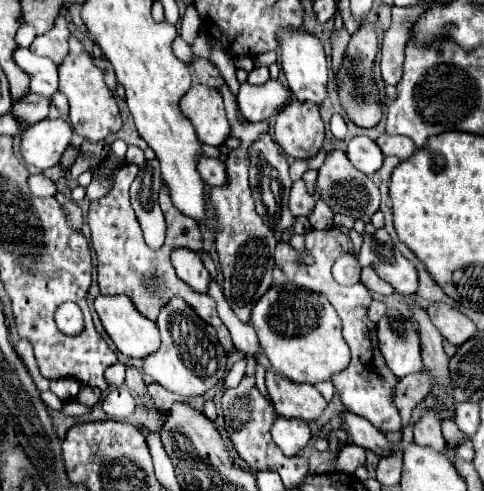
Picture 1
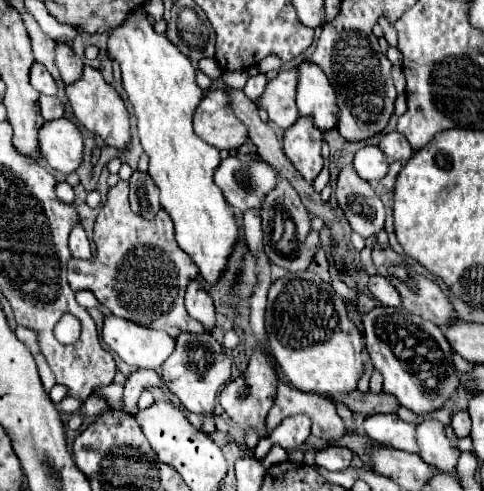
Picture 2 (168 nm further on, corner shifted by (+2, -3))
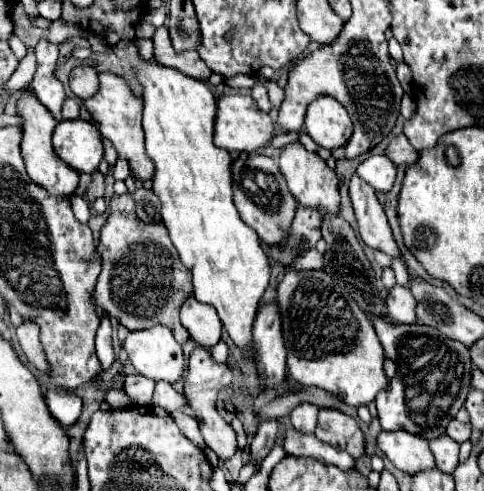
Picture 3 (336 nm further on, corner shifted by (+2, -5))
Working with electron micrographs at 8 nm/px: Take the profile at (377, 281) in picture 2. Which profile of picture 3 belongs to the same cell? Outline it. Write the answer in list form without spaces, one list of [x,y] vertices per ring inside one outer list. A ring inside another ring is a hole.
[[[395,286],[387,298],[387,308],[389,308],[389,316],[397,322],[397,324],[415,324],[417,316],[415,316],[415,304],[417,300],[413,298],[411,290],[405,286]]]

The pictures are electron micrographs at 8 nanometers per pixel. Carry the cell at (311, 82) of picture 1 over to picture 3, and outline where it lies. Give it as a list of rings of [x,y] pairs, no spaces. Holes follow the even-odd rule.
[[[321,96],[311,102],[305,116],[305,130],[315,144],[335,150],[345,146],[353,134],[353,122],[347,110],[333,98]]]

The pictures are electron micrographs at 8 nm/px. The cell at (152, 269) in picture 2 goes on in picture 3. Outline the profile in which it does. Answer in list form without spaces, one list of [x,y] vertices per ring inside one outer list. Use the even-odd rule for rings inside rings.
[[[129,194],[115,196],[109,204],[109,218],[101,230],[97,246],[103,258],[103,270],[95,286],[95,304],[117,318],[127,330],[143,330],[157,324],[167,326],[179,344],[189,340],[179,322],[179,308],[189,298],[191,274],[179,260],[169,240],[165,224],[145,224],[135,214],[135,202]]]

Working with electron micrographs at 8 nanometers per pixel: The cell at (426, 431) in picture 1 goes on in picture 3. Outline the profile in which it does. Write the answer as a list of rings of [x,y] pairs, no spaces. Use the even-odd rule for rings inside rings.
[[[449,436],[431,440],[429,448],[437,460],[437,468],[445,474],[451,474],[459,466],[459,444]]]

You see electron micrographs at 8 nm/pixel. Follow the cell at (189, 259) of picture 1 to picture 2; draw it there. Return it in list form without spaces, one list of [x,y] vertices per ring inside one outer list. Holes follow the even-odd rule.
[[[193,278],[189,280],[185,292],[187,292],[185,294],[187,312],[191,314],[191,318],[205,324],[205,330],[211,332],[215,328],[215,306],[213,306],[213,298],[209,290],[201,286],[199,278]]]

